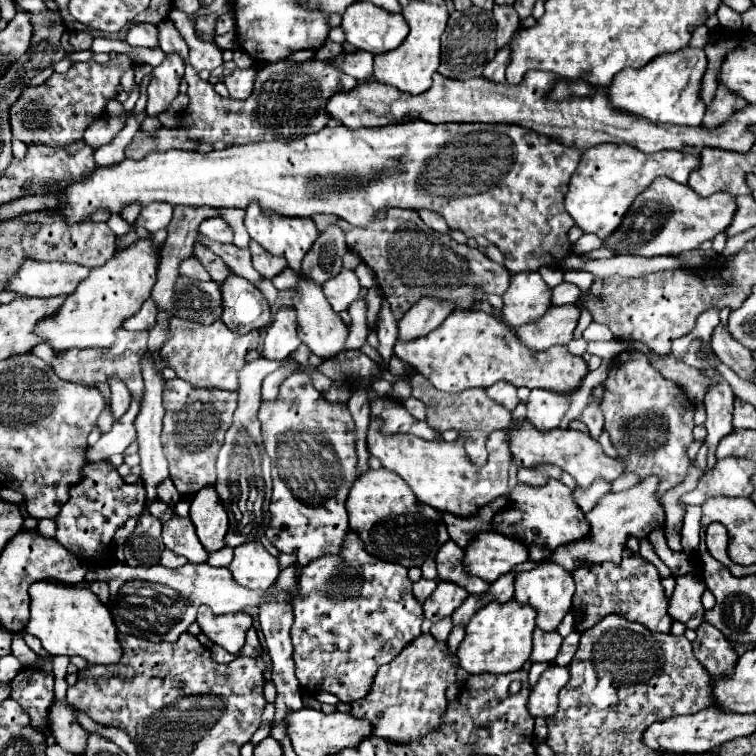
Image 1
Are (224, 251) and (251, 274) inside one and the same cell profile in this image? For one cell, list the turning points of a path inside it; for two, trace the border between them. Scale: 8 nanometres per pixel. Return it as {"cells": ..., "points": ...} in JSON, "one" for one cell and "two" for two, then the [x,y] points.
{"cells":"one","points":[[226,256]]}

